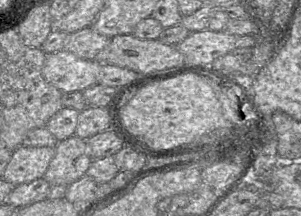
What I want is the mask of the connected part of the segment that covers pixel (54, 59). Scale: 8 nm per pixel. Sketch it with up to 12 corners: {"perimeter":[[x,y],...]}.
{"perimeter":[[61,50],[42,75],[63,93],[99,83],[102,64]]}

